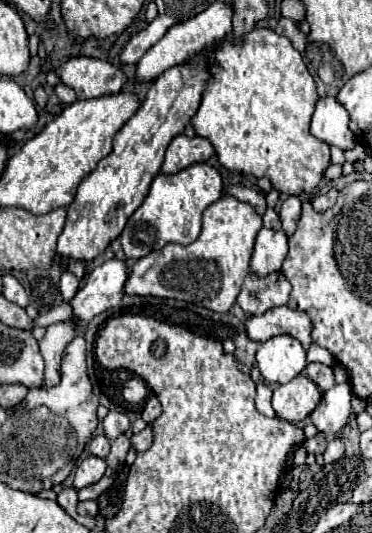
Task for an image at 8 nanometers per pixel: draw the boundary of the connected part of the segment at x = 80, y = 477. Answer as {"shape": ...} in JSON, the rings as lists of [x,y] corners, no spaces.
{"shape":[[[91,455],[77,467],[73,485],[75,485],[75,489],[83,489],[87,485],[97,483],[103,475],[105,475],[105,459]]]}

